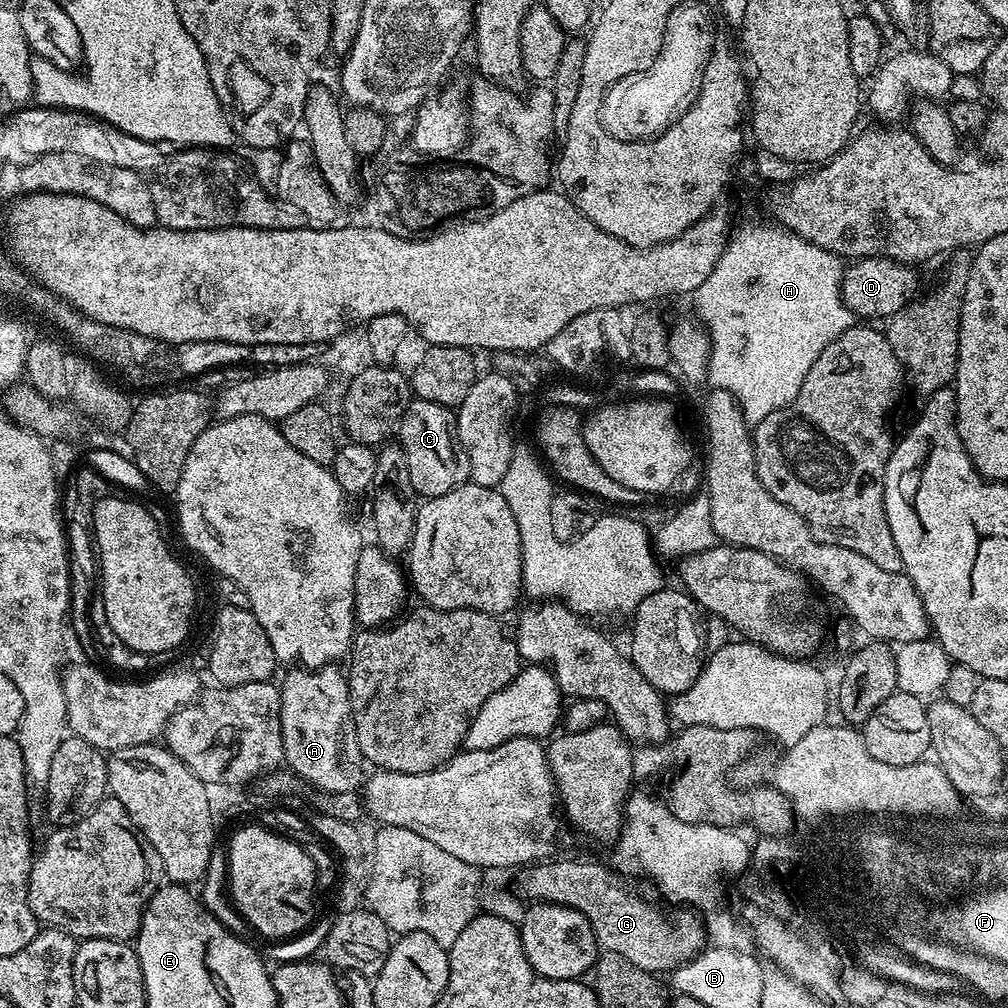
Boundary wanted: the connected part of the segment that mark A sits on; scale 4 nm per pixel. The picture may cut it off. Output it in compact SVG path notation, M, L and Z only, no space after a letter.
M329 666L326 668L317 668L315 670L292 670L285 678L284 684L279 685L280 689L280 737L284 743L284 764L297 776L304 779L305 785L322 792L355 792L365 783L366 780L366 761L362 750L358 746L358 738L354 730L354 714L352 713L352 693L348 690L348 677L343 671L339 672L339 667Z

